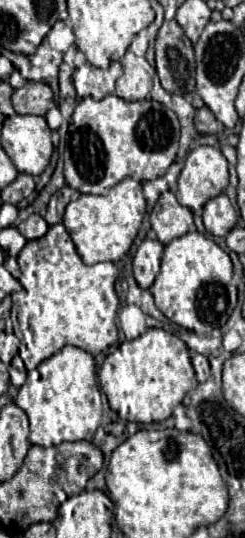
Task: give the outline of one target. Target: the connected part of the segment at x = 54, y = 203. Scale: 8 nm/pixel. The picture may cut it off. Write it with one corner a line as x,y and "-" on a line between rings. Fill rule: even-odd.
64,186
64,188
60,188
58,192
54,192
52,198
50,198
50,202
48,202
48,208
46,208
44,220
46,220
50,226
62,222
64,208
68,206
68,202
76,200
78,196
80,196
80,192
74,190
74,188
70,188
70,186

